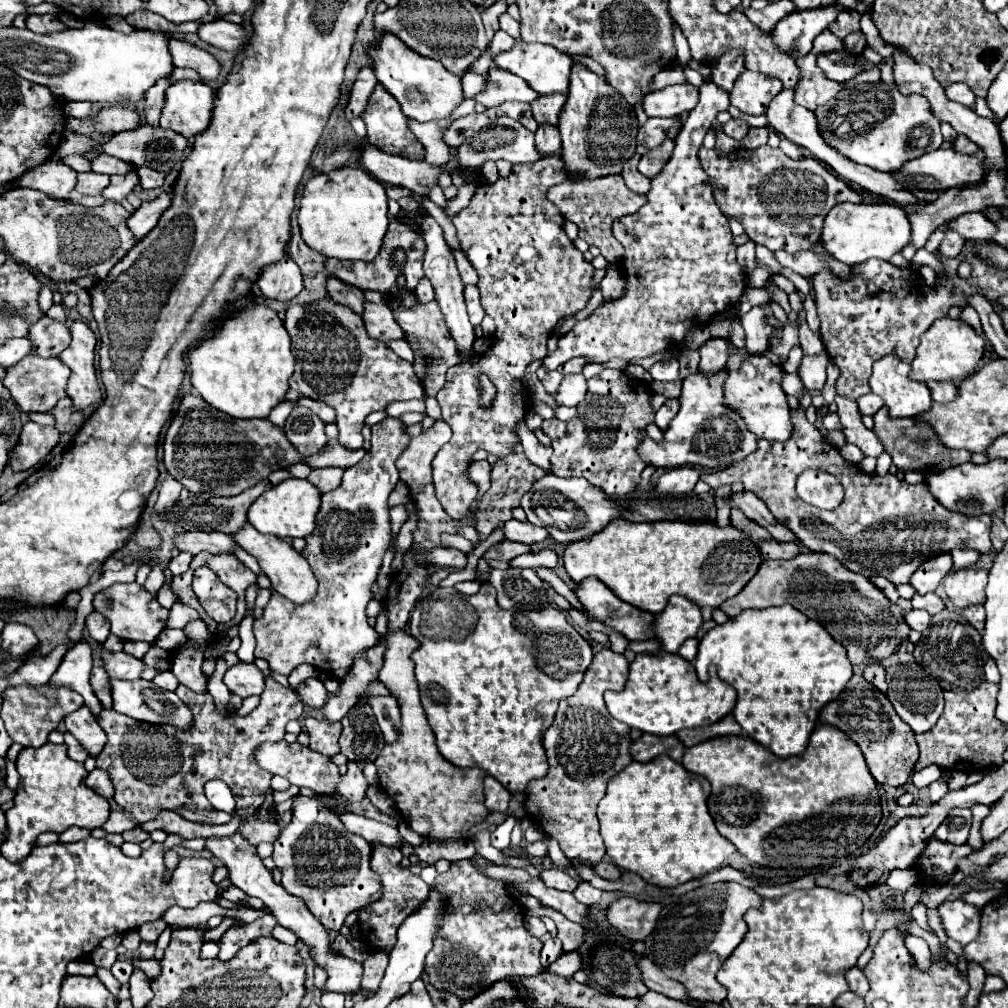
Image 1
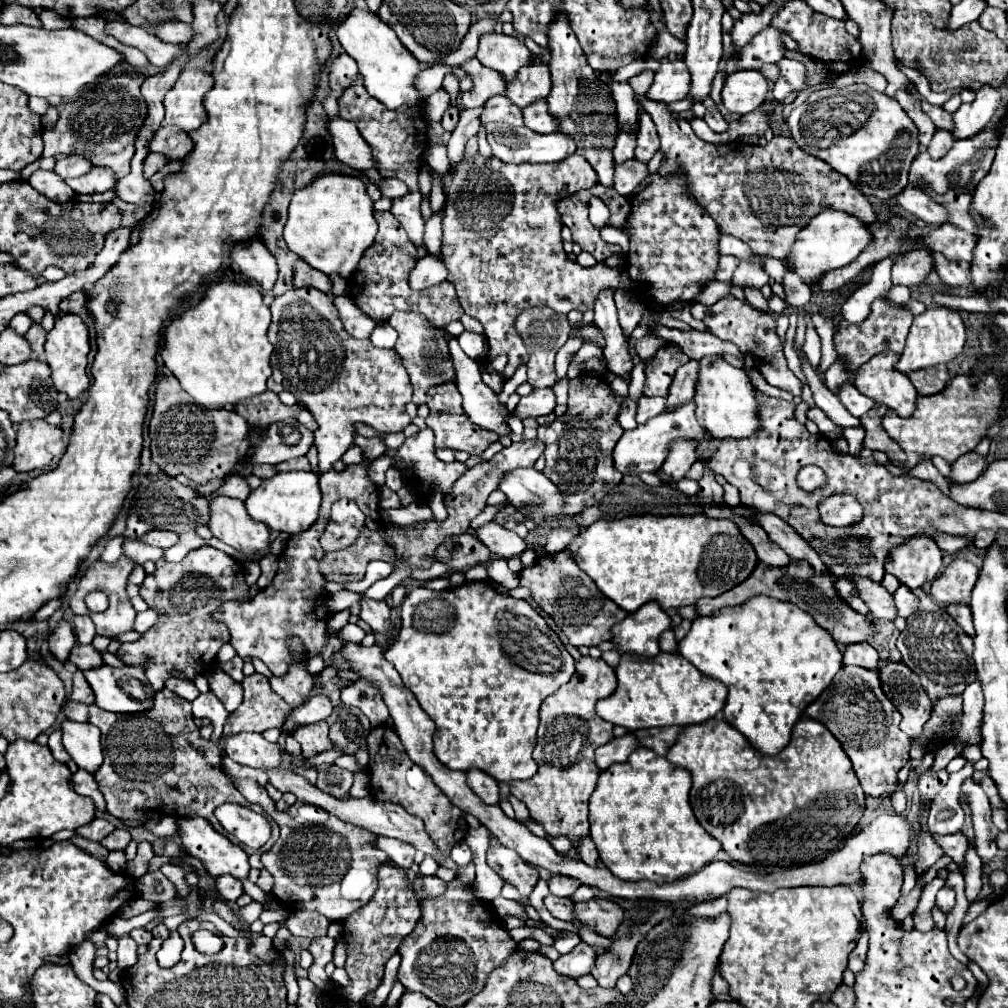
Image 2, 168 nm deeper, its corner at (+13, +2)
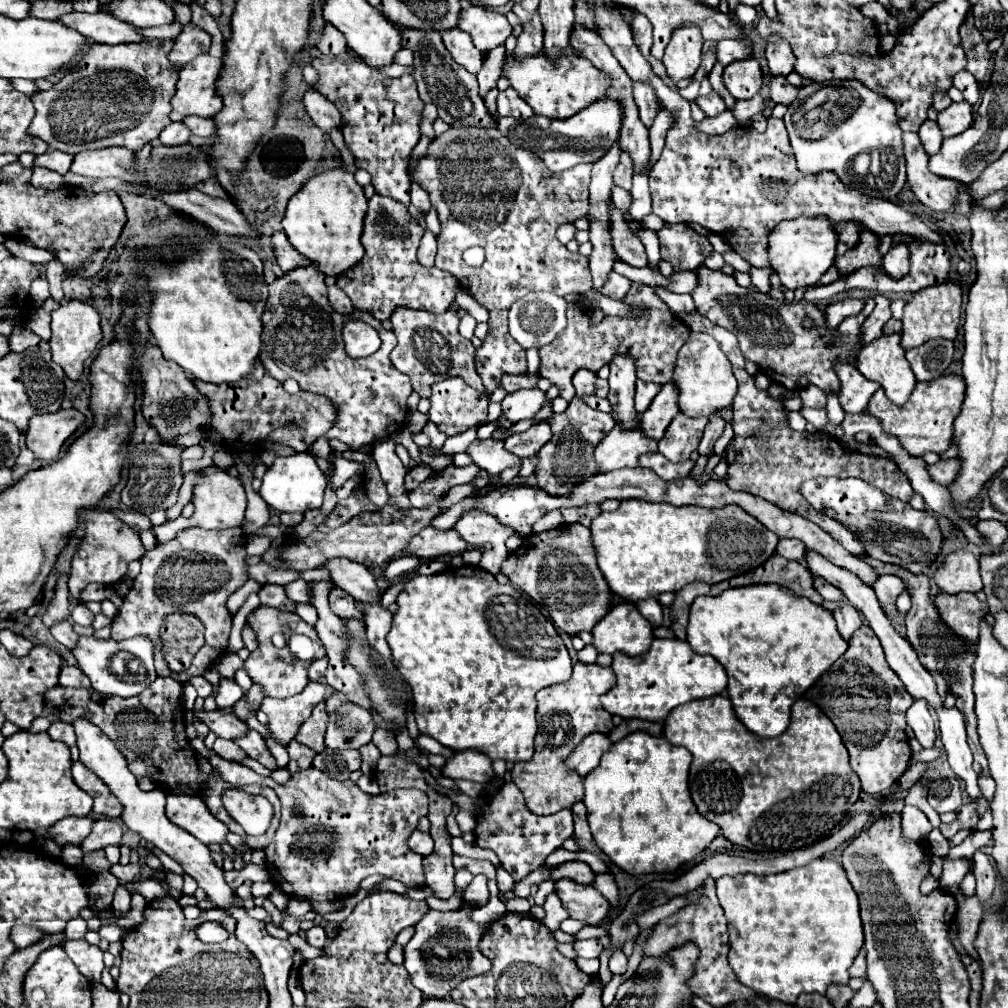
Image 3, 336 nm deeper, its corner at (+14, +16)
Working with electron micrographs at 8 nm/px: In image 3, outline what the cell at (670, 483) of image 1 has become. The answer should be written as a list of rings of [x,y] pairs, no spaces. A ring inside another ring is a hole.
[[[678,414],[668,426],[668,432],[664,432],[662,440],[658,442],[658,452],[666,456],[670,462],[688,460],[690,454],[698,448],[698,442],[702,438],[706,424],[708,424],[708,418],[704,416],[690,418],[690,416]]]

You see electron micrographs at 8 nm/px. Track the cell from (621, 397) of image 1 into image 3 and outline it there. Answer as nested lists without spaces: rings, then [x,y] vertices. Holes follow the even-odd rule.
[[[578,370],[572,376],[572,384],[576,388],[574,400],[568,404],[566,412],[552,414],[546,420],[552,426],[552,440],[548,440],[542,446],[542,450],[538,452],[540,464],[536,468],[536,480],[538,480],[538,486],[552,496],[566,496],[566,494],[572,492],[572,488],[576,484],[580,484],[580,480],[586,480],[588,476],[598,474],[596,460],[594,460],[596,444],[600,444],[600,440],[604,440],[604,436],[614,428],[616,422],[612,420],[612,414],[594,410],[582,400],[584,396],[594,394],[596,378],[598,376],[590,370]]]

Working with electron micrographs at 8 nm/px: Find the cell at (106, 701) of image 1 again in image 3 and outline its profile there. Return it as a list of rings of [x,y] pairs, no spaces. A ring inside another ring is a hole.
[[[62,666],[60,684],[72,686],[72,688],[90,688],[88,676],[84,676],[84,672],[80,672],[78,666]]]

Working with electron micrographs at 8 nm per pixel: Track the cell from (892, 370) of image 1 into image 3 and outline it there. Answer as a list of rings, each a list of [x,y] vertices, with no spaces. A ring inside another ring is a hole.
[[[898,334],[880,336],[864,346],[858,354],[856,368],[864,378],[878,382],[886,396],[898,406],[908,402],[916,386],[916,378],[908,368]]]

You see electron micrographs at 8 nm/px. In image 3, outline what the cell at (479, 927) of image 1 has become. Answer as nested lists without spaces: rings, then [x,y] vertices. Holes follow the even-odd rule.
[[[462,904],[462,908],[452,912],[438,912],[430,910],[420,924],[416,924],[416,932],[412,940],[404,948],[404,966],[412,978],[412,984],[430,998],[446,998],[456,984],[460,984],[464,978],[472,978],[480,972],[478,964],[482,958],[482,952],[478,950],[478,944],[484,936],[486,926],[472,922],[472,910],[474,906]]]

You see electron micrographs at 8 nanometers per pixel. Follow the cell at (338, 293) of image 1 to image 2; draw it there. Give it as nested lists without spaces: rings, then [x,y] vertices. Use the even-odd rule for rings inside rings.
[[[295,262],[293,264],[293,284],[295,288],[317,288],[321,292],[331,290],[331,280],[325,278],[319,270],[313,270],[311,266],[305,266],[305,262]]]

